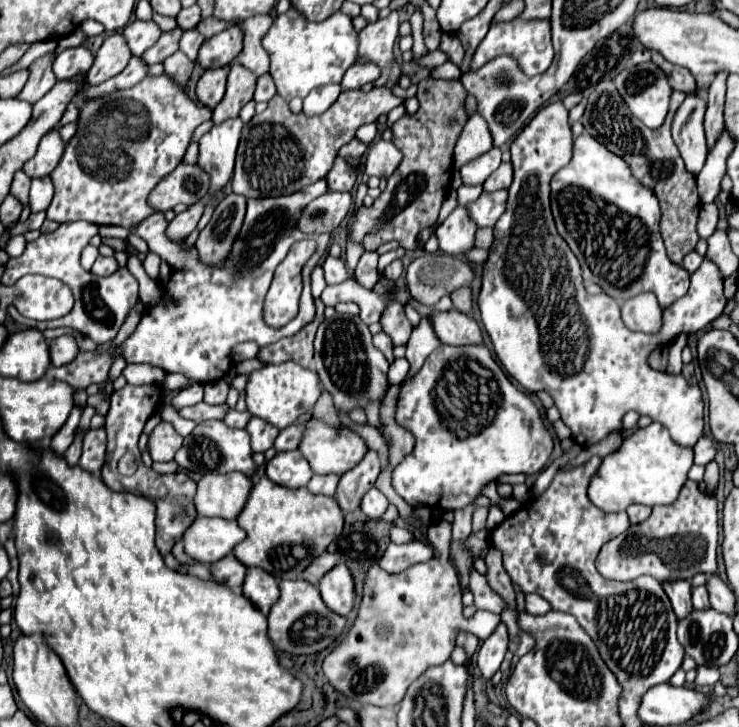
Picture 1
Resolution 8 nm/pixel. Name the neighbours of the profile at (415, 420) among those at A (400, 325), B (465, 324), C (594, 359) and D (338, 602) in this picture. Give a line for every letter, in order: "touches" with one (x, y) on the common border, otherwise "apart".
A: apart
B: touches (461, 344)
C: touches (505, 371)
D: apart

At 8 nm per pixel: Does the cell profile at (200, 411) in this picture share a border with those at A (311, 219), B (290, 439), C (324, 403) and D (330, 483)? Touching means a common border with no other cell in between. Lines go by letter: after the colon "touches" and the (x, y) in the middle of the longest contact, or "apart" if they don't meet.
A: apart
B: apart
C: apart
D: apart

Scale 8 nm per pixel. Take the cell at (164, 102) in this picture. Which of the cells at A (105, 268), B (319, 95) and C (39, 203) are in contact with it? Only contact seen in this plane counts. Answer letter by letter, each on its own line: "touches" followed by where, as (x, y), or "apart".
A: apart
B: apart
C: touches (53, 191)

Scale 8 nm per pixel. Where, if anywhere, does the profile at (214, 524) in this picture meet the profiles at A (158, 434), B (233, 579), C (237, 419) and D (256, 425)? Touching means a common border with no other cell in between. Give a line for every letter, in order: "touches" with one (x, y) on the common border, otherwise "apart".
A: apart
B: touches (220, 559)
C: apart
D: apart

